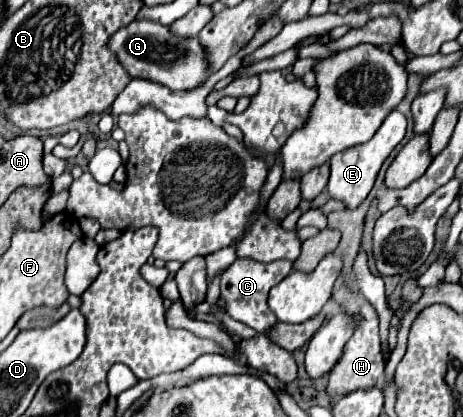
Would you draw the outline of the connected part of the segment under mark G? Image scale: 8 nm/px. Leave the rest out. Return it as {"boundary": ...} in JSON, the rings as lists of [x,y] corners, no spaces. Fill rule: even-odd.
{"boundary":[[[134,20],[128,26],[116,30],[116,34],[112,34],[112,40],[108,40],[108,50],[116,54],[116,58],[130,76],[160,82],[170,90],[190,90],[202,84],[208,76],[204,52],[198,44],[198,38],[178,38],[170,34],[168,26],[162,26],[152,20]]]}

